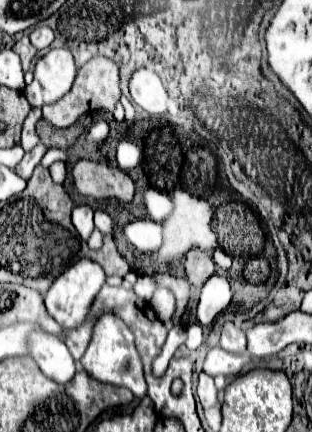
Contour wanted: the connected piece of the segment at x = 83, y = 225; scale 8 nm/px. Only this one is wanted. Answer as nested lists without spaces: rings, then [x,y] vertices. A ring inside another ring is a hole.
[[[78,205],[72,209],[72,223],[74,223],[74,227],[82,239],[88,239],[88,235],[94,229],[92,215],[94,215],[94,211],[88,205]]]

